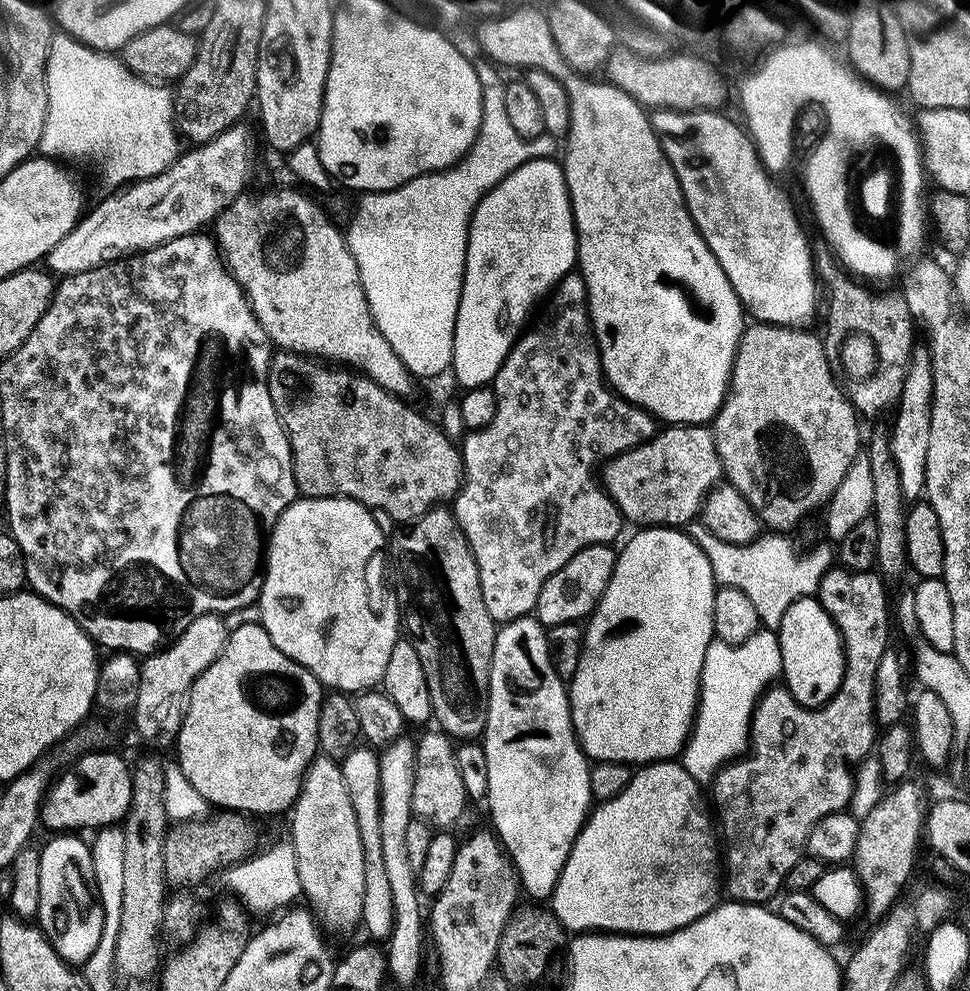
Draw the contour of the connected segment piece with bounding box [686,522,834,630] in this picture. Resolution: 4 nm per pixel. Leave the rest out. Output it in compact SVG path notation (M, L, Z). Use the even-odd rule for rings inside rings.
M702 522L687 525L686 531L690 539L706 554L717 585L742 590L742 594L746 594L746 598L754 602L754 610L758 610L761 625L773 630L779 629L782 614L786 614L786 610L794 601L804 596L815 597L819 593L822 578L834 567L834 548L828 542L814 545L805 556L796 556L792 548L760 548L761 546L737 546L722 542L722 538L714 538L714 534L710 534L710 530Z

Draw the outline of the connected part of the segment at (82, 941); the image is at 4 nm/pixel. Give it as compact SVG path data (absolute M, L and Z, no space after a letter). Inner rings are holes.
M56 834L51 838L52 841L49 842L45 848L42 848L42 856L45 861L50 865L56 864L52 868L52 872L50 870L45 871L41 878L41 886L43 888L43 892L40 895L40 905L37 908L36 916L38 917L38 927L41 932L44 933L45 936L51 940L53 946L56 948L56 953L61 956L65 962L65 964L69 966L84 966L88 963L88 958L98 946L99 936L100 936L100 926L101 926L101 917L99 915L96 916L88 916L88 912L83 908L82 905L76 904L76 900L84 900L88 896L88 886L90 890L90 884L84 881L84 868L79 864L76 860L84 860L87 861L90 856L90 848L89 845L83 844L82 841L79 840L79 835L76 834ZM55 896L64 896L64 904L52 904L52 899Z

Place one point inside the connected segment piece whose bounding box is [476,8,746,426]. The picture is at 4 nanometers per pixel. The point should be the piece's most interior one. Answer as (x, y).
(667, 323)

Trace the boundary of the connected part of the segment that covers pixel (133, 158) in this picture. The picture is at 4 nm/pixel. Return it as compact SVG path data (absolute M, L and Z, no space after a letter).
M53 35L46 62L48 118L53 157L61 161L93 160L100 167L100 176L108 186L119 186L134 180L157 176L172 165L178 155L178 117L171 87L161 86L136 75L123 59L104 50L89 48L75 36Z

